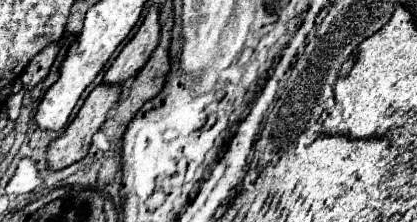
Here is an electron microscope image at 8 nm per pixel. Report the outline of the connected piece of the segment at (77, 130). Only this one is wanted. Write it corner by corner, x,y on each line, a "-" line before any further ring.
98,85
90,95
88,95
88,99
84,101
84,105
82,105
82,109
78,111
78,115
76,115
76,119
64,129
64,133
60,135
60,137
56,137
50,145
48,145
48,149
46,149
46,161
48,161
48,167
52,169
52,171
58,171
58,169
64,169
64,167
68,167
68,165
72,165
72,163
76,163
76,161
80,161
80,159
84,159
86,155
88,155
88,149
90,149
90,143
92,143
92,137
94,137
94,133
102,127
102,123
106,121
106,113
118,103
118,99
120,99
120,87
108,87
108,85

